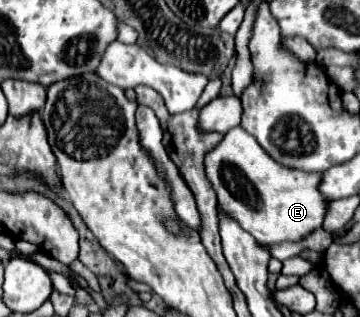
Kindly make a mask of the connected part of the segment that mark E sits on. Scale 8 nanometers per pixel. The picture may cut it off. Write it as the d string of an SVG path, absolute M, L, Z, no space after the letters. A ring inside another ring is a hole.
M241 126L231 128L229 134L223 136L223 142L207 152L205 170L217 194L219 210L227 210L259 244L301 240L323 222L327 202L317 190L321 174L279 166Z

